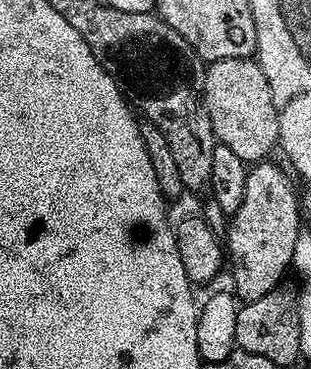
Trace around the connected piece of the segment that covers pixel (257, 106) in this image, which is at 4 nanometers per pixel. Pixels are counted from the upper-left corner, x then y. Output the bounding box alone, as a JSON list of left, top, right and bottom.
[204,58,280,162]

